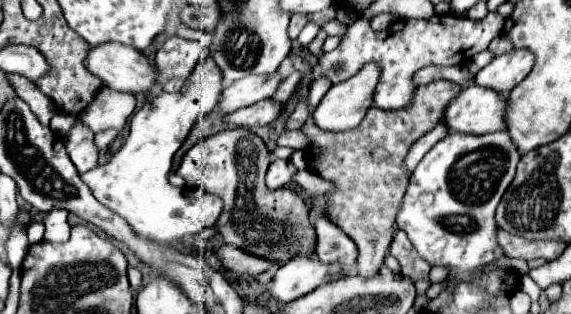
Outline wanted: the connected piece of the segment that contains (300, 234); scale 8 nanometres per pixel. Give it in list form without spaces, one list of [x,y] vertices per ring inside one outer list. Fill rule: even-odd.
[[[235,128],[209,136],[193,146],[183,156],[177,174],[185,178],[189,186],[197,184],[207,192],[217,194],[225,202],[225,210],[217,220],[217,230],[227,244],[277,262],[285,262],[289,256],[315,254],[317,234],[309,220],[309,206],[289,188],[269,190],[265,186],[269,162],[265,142],[251,130]],[[253,206],[257,220],[253,218]]]

